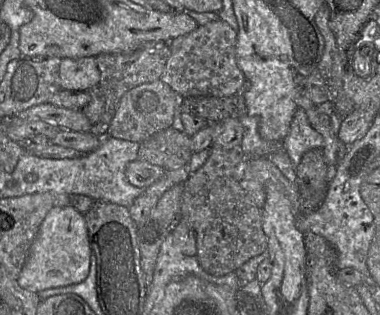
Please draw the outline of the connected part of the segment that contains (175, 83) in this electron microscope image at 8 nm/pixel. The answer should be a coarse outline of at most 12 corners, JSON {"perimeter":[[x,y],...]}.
{"perimeter":[[218,19],[169,42],[160,80],[181,98],[245,85],[237,32]]}

